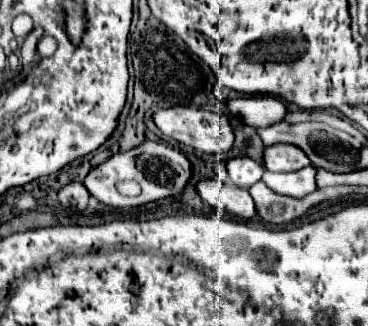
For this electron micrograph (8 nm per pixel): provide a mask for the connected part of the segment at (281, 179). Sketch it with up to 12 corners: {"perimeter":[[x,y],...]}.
{"perimeter":[[315,166],[299,172],[265,172],[277,194],[303,198],[315,192]]}

